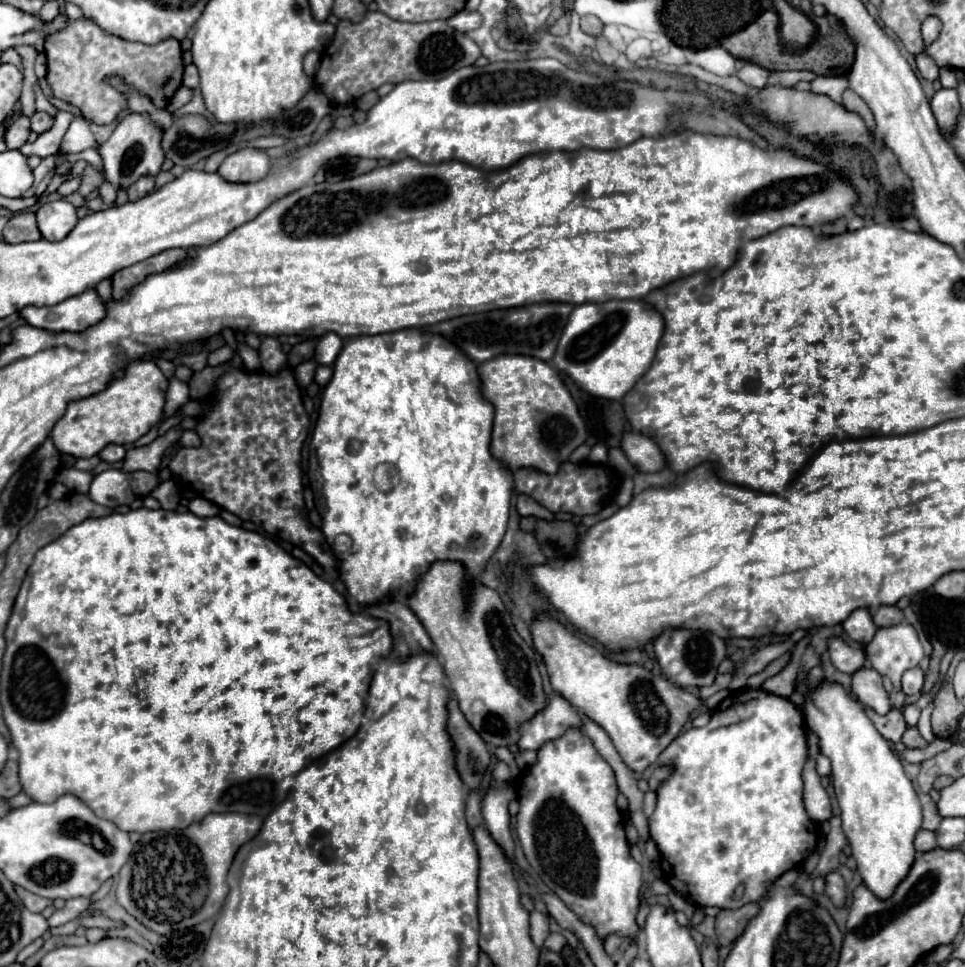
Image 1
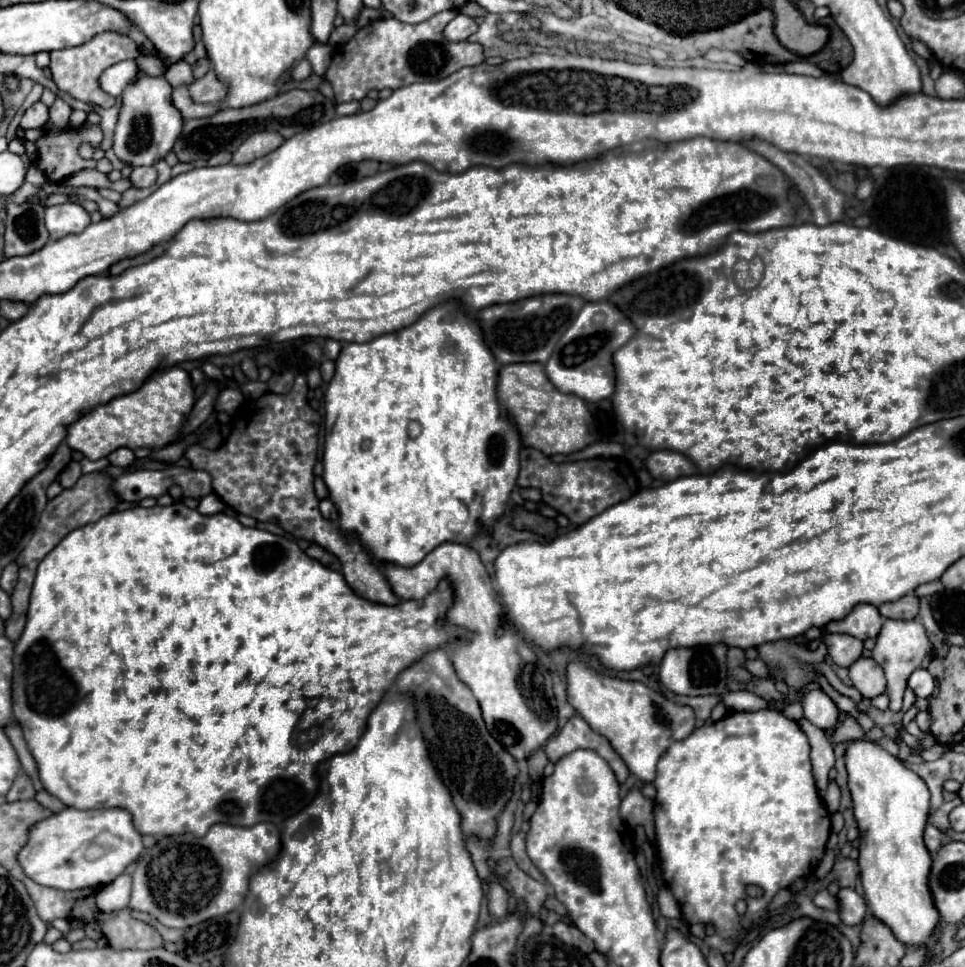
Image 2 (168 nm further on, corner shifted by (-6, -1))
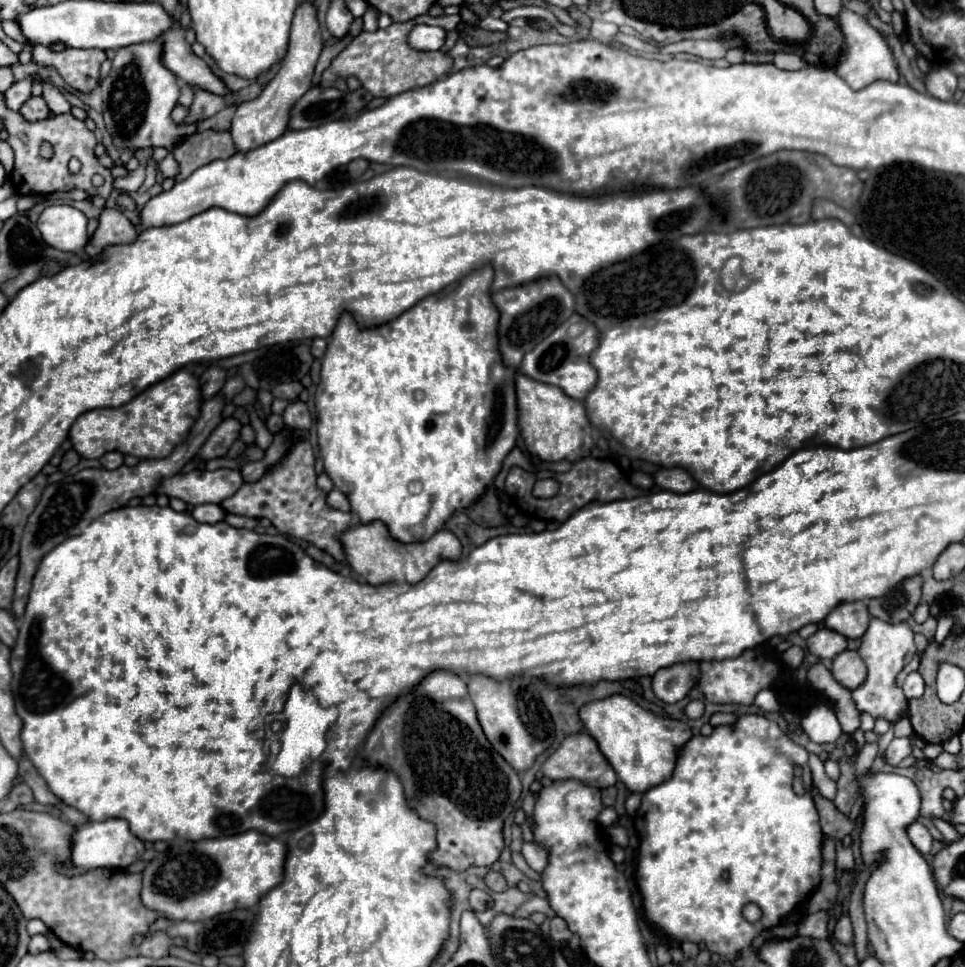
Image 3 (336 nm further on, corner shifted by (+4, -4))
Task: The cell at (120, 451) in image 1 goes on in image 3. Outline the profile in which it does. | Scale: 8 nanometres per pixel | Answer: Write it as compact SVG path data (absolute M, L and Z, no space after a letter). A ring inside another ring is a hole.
M107 452L107 454L101 458L101 464L103 464L103 468L107 468L107 470L115 470L115 468L123 466L123 454L121 454L121 452Z

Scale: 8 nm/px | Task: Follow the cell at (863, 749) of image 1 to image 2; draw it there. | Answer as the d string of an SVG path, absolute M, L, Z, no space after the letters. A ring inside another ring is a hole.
M869 739L849 741L845 749L845 767L849 775L849 791L853 799L853 815L859 827L859 869L867 895L867 905L875 917L891 927L895 937L907 945L929 945L939 921L939 913L933 905L933 897L927 887L927 875L931 869L931 855L923 843L923 829L929 815L929 791L923 779L907 769L897 757Z

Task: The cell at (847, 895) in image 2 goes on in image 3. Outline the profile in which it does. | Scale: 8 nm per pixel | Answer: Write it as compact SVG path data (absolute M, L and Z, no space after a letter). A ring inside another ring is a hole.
M841 916L841 918L839 918L833 936L835 936L841 944L853 944L853 926L851 926L849 916Z

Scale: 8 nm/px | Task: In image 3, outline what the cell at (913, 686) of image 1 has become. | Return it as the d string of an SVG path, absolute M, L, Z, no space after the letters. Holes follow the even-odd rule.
M911 672L905 682L903 682L903 692L905 696L911 700L911 698L919 698L923 694L923 678L919 672Z

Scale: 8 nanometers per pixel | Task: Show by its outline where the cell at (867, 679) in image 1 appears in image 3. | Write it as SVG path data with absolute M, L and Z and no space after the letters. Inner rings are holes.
M843 650L841 654L837 654L833 658L831 672L833 672L833 678L849 690L855 690L857 686L861 686L867 676L865 662L855 650Z

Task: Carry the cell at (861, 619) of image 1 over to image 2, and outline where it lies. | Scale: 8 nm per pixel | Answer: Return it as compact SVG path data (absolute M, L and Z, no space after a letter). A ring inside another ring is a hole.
M857 605L845 619L829 623L827 631L829 633L847 633L855 639L867 639L867 637L877 637L883 625L883 617L877 611L875 605Z

